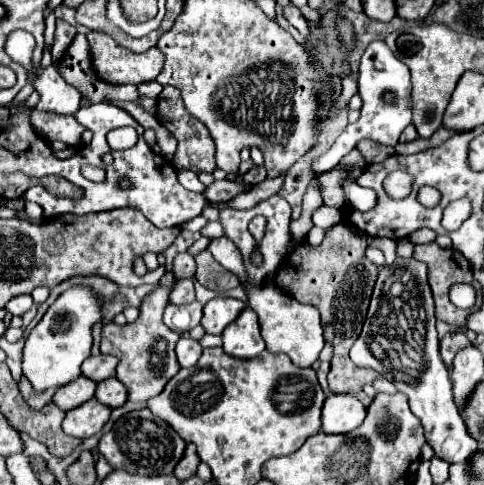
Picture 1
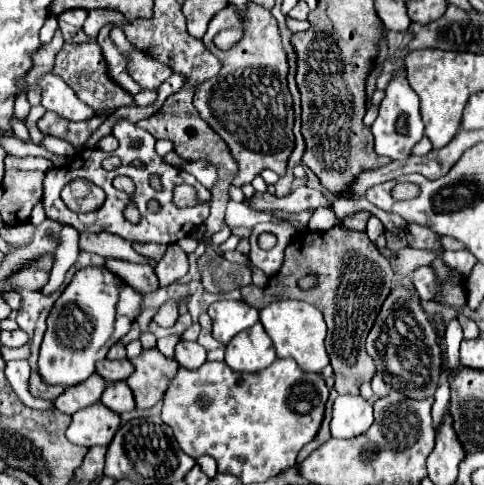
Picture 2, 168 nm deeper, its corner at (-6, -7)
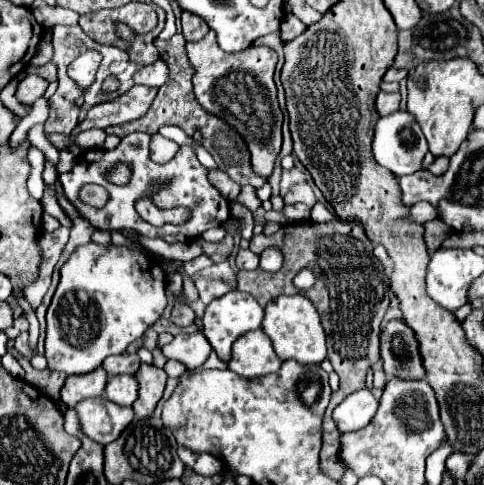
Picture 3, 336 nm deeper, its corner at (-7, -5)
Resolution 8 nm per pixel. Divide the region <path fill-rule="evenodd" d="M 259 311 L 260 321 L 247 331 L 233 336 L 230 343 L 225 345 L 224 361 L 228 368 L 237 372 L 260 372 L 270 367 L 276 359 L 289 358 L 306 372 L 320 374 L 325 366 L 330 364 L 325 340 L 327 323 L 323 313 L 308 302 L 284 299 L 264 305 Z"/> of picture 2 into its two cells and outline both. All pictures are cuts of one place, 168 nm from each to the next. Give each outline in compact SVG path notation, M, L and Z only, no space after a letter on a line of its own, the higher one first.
M284 299L267 303L258 311L261 325L274 344L276 359L291 357L305 373L320 374L321 370L330 364L325 346L327 323L325 323L323 313L315 306L308 302Z
M261 321L233 336L225 345L224 361L237 372L260 372L276 360L276 350Z

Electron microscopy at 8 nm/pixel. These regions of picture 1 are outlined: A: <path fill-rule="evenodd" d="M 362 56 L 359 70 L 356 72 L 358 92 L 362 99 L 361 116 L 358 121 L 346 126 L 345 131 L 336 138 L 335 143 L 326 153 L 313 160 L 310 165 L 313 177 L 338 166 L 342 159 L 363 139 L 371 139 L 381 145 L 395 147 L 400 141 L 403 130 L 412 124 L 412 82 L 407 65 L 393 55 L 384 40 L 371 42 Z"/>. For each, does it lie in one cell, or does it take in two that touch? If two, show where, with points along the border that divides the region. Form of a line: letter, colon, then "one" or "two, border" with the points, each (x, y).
A: one

